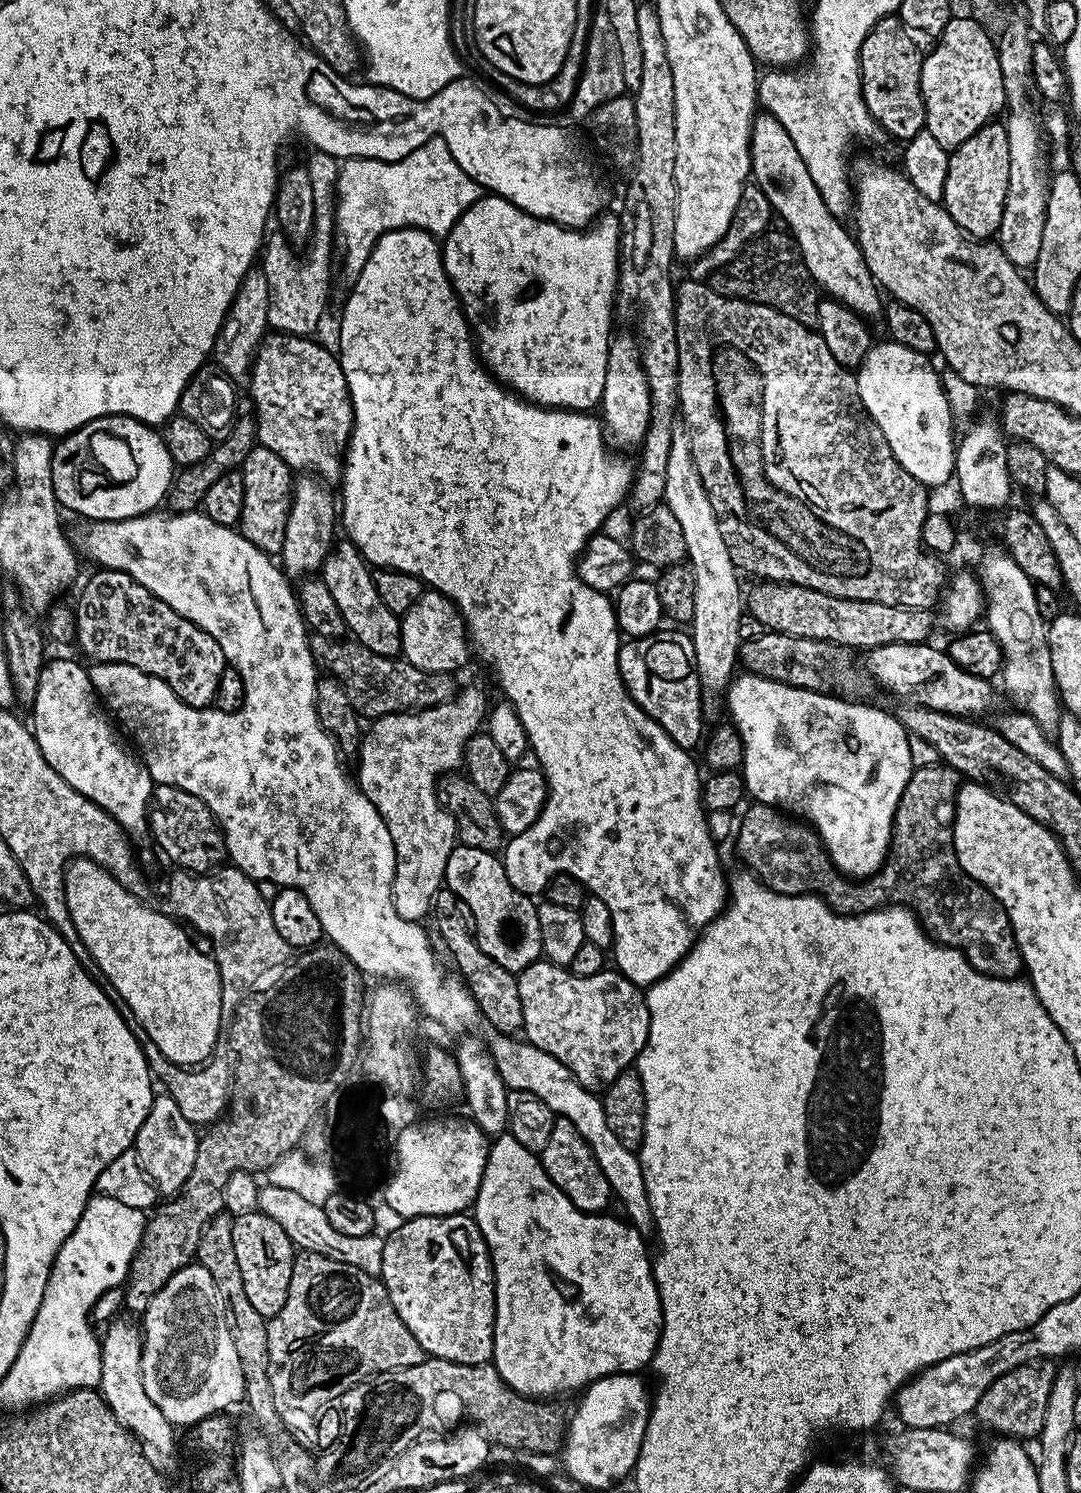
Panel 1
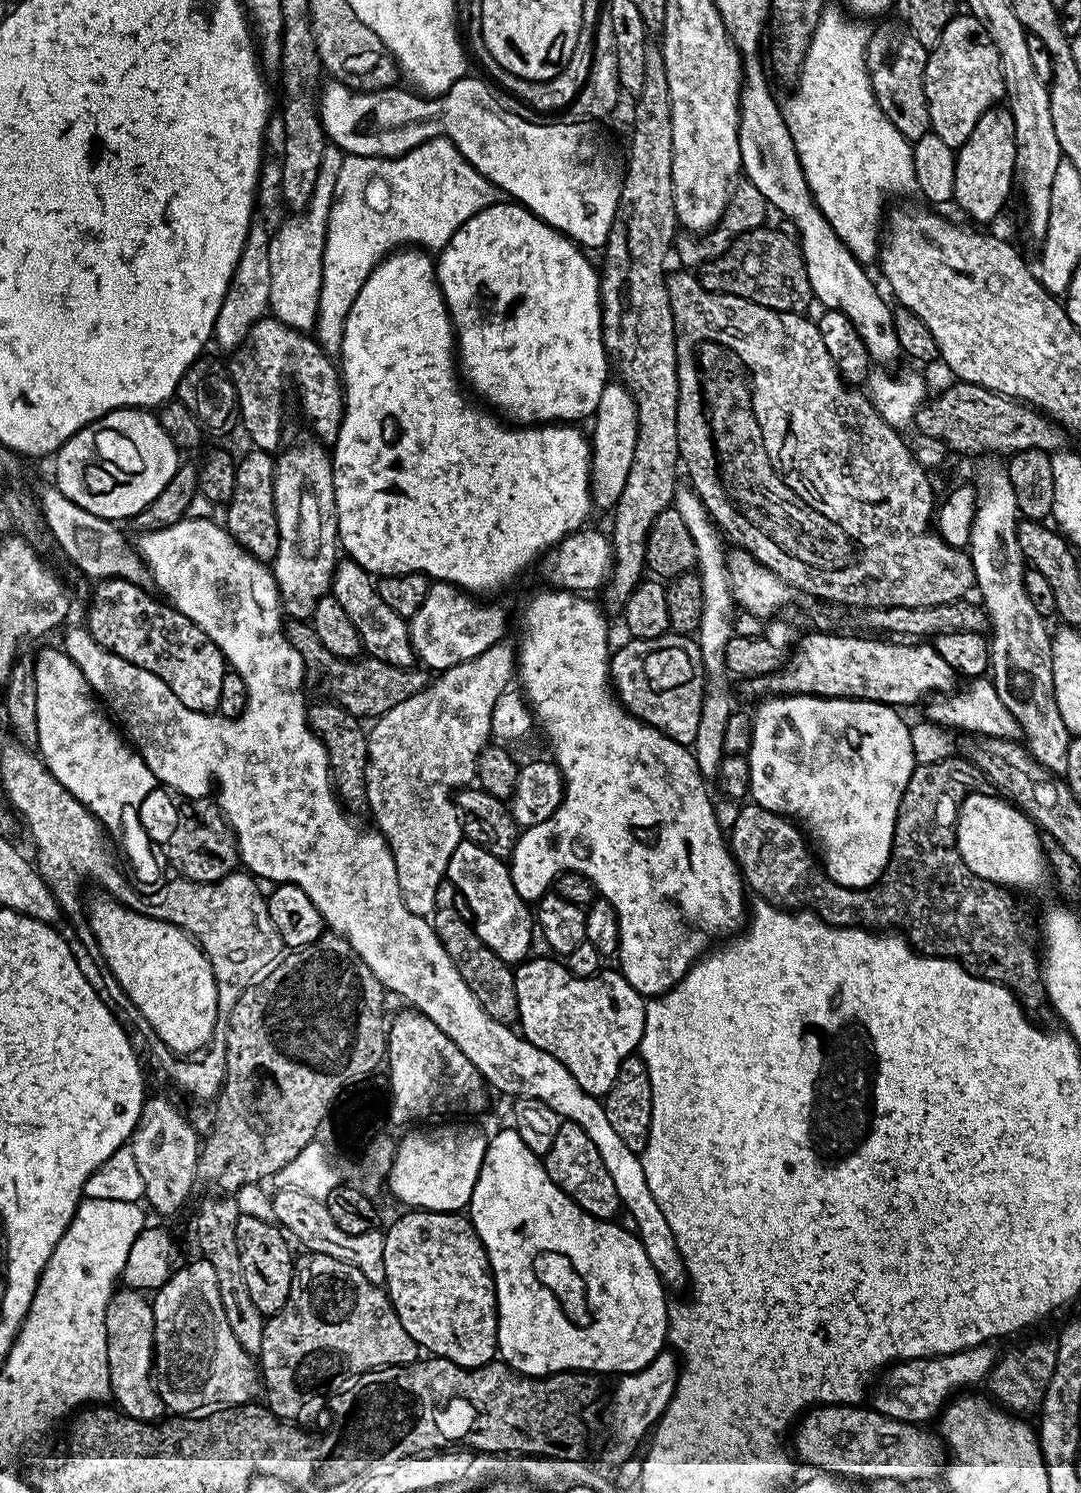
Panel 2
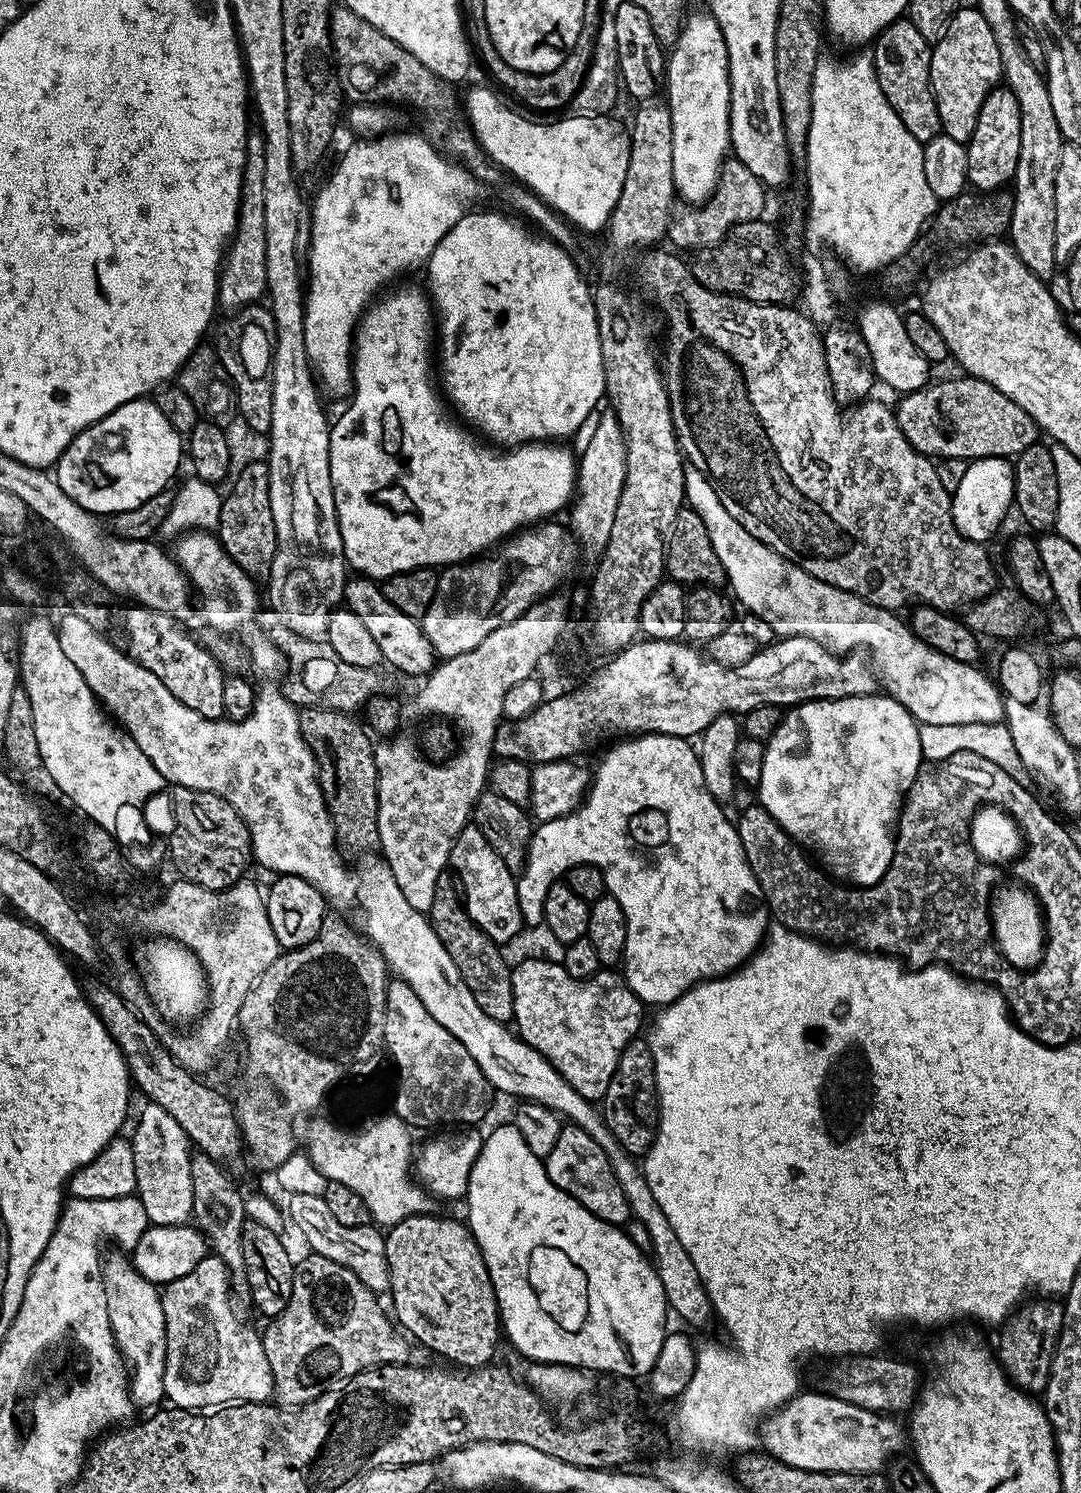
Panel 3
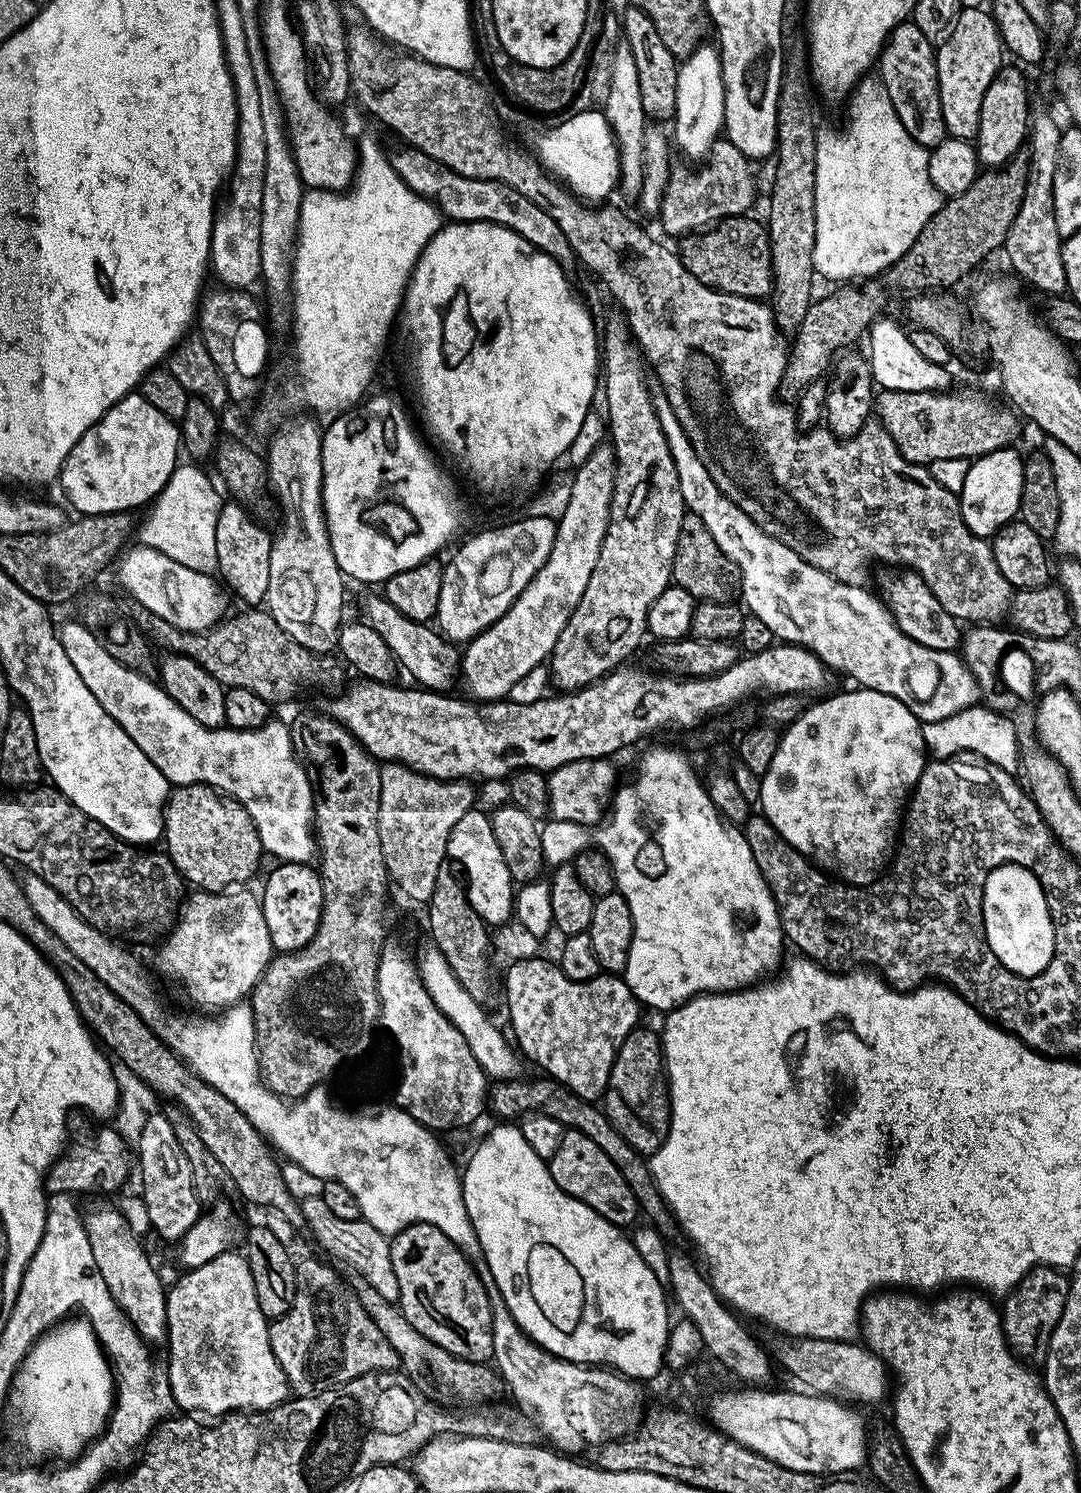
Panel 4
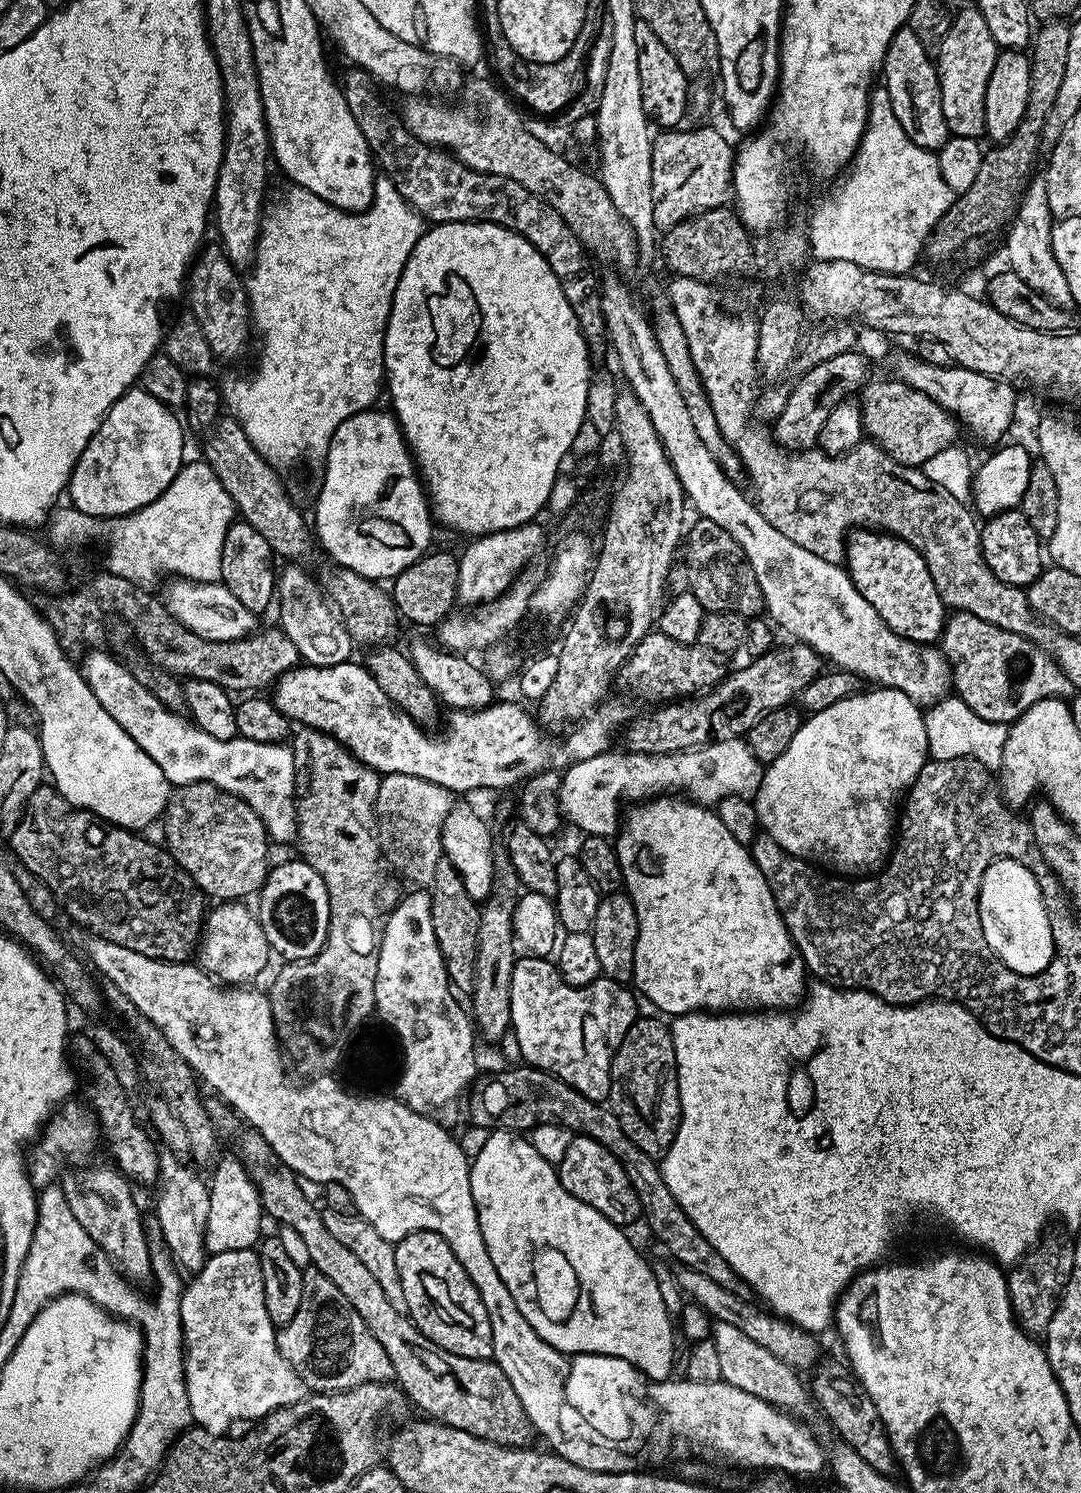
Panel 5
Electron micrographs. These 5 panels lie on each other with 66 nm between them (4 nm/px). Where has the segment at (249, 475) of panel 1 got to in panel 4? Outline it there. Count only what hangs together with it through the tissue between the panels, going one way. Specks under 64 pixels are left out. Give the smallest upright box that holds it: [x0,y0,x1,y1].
[214,502,274,606]

